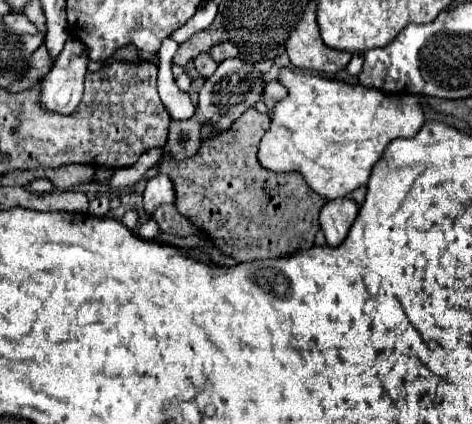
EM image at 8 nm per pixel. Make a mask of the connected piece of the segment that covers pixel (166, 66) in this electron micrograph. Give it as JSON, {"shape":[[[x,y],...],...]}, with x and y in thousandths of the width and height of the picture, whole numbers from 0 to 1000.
{"shape":[[[352,92],[335,120],[335,130],[339,130],[335,219],[364,281],[403,281],[415,262],[415,248],[407,243],[407,233],[394,215],[377,210],[377,200],[364,182],[364,144],[356,144],[356,125],[373,125],[373,116],[377,116],[377,101],[364,92]]]}

